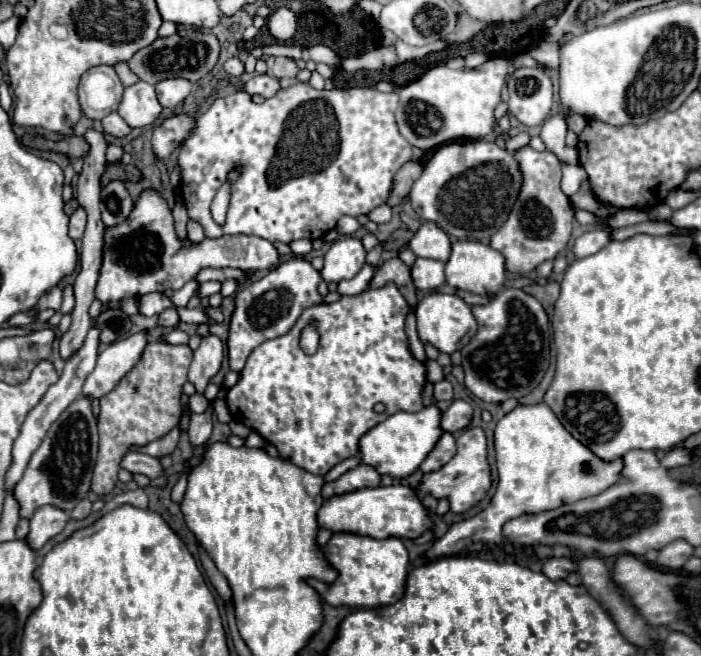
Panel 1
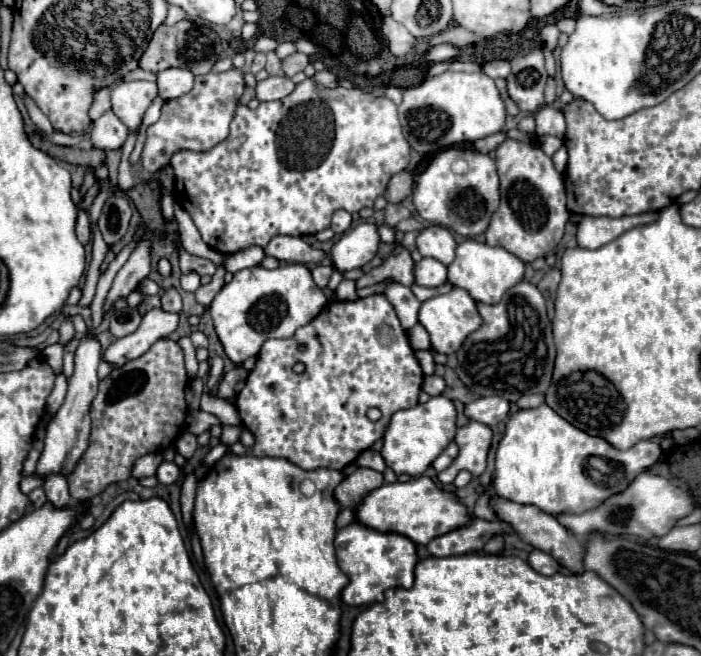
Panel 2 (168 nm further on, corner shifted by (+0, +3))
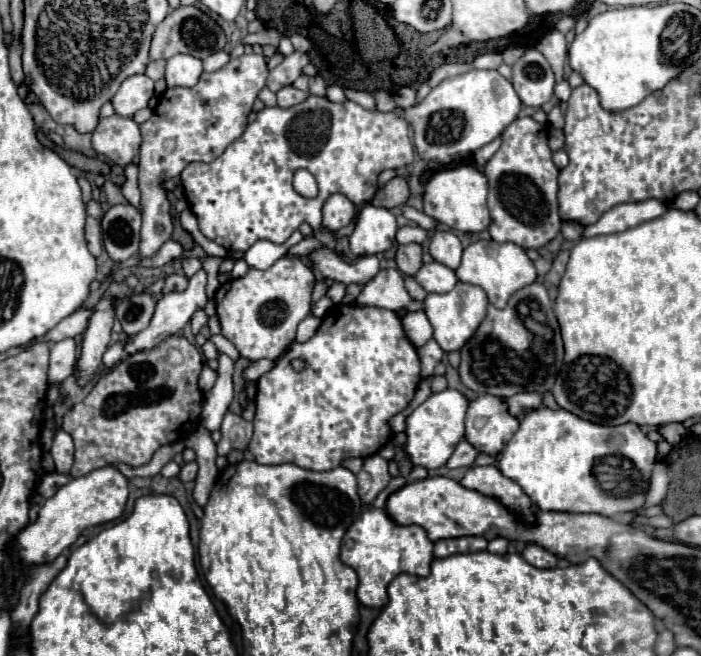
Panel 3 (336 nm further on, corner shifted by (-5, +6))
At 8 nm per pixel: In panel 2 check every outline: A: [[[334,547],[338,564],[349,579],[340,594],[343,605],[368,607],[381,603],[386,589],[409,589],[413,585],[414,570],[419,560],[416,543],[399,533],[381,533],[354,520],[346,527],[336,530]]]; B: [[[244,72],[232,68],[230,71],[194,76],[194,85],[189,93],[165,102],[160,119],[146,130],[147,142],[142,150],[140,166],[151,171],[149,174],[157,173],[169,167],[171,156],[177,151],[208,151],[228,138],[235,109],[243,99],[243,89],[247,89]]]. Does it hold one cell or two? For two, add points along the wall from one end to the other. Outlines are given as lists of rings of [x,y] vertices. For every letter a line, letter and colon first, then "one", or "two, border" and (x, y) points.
A: one
B: one

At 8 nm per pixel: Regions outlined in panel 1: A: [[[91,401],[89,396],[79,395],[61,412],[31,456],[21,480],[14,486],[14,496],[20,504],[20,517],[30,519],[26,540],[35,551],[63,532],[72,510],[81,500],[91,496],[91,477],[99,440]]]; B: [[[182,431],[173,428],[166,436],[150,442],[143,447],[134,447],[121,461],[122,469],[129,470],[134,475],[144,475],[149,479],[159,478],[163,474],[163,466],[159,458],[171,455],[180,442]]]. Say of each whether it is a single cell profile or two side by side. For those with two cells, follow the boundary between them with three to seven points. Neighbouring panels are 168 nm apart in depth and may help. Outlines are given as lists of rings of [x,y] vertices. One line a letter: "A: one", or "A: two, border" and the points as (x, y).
A: two, border (69, 513), (63, 508), (47, 503), (42, 504), (30, 518)
B: two, border (132, 451), (142, 451), (158, 459)

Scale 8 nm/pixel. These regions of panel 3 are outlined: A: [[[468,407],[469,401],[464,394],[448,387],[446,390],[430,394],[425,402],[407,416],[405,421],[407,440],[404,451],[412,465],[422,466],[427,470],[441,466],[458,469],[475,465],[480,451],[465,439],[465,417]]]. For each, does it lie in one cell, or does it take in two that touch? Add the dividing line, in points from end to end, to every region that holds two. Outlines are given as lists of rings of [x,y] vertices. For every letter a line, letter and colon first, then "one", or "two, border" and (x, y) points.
A: two, border (464, 439), (455, 446), (445, 465)

